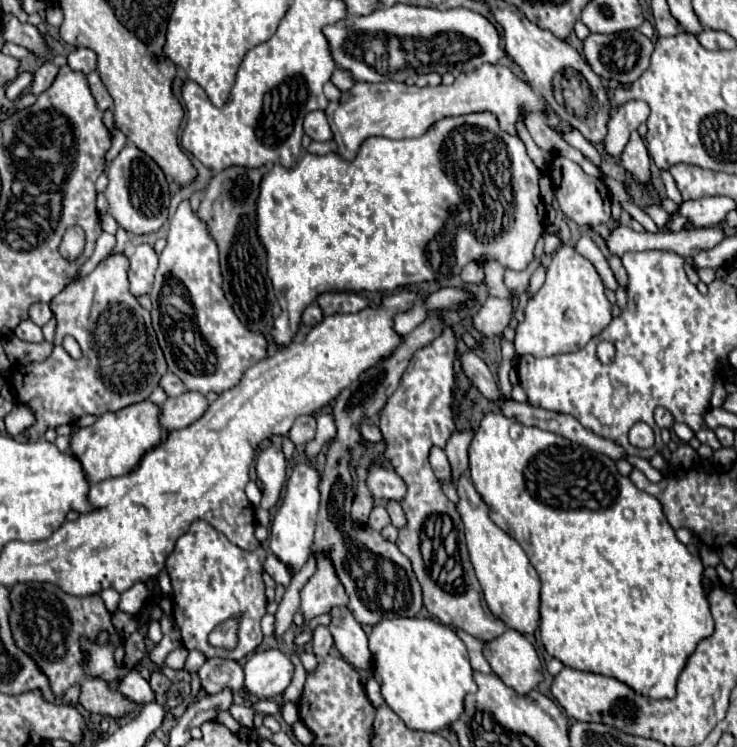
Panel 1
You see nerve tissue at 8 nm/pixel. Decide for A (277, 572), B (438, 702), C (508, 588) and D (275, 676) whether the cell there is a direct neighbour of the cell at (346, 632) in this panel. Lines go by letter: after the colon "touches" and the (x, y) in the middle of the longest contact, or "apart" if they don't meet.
A: apart
B: touches (369, 648)
C: apart
D: apart

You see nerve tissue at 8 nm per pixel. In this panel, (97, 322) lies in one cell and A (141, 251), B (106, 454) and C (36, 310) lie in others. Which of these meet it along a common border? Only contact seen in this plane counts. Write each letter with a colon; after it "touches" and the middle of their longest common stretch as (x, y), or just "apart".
A: touches (128, 278)
B: touches (122, 408)
C: touches (51, 309)

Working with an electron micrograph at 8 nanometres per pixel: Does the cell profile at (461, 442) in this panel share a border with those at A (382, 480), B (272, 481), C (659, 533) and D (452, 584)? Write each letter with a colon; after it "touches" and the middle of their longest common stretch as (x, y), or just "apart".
A: apart
B: apart
C: touches (467, 450)
D: touches (448, 438)

